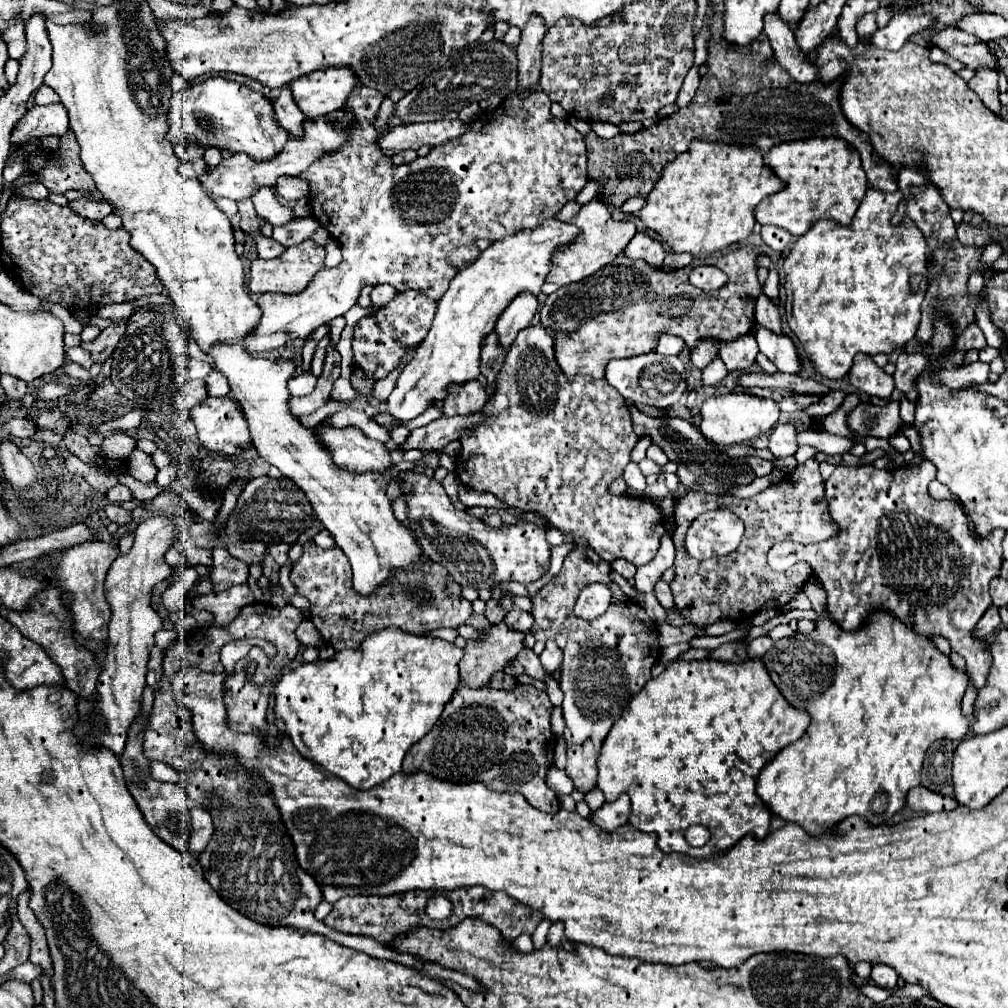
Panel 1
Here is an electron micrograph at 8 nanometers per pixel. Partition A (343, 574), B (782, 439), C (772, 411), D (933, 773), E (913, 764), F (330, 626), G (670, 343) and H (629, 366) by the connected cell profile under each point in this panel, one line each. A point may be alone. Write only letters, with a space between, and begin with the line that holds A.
A F
B
C
D
E
G
H

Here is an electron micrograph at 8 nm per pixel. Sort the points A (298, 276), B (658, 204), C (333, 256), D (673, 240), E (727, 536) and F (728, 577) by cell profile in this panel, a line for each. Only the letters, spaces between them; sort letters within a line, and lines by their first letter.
A
B D
C
E
F

